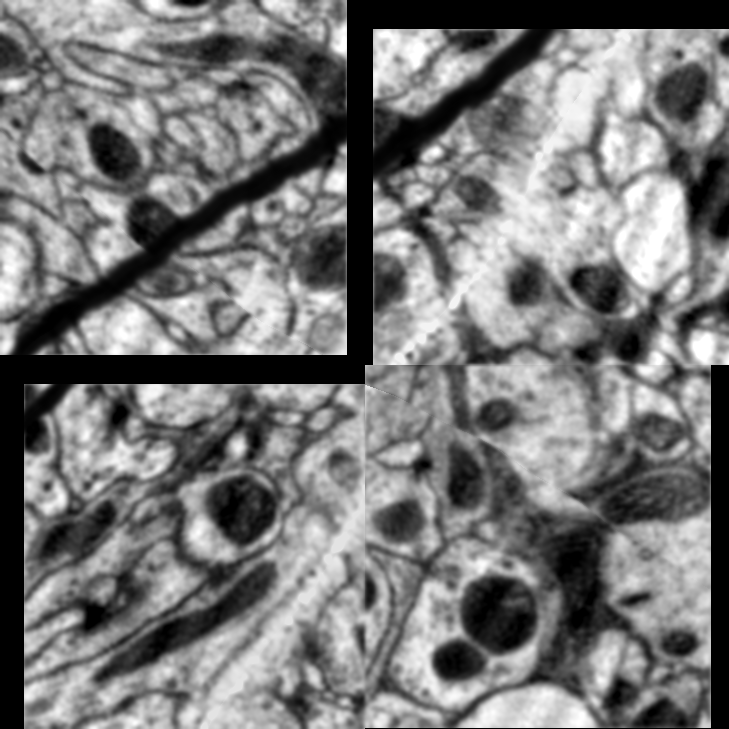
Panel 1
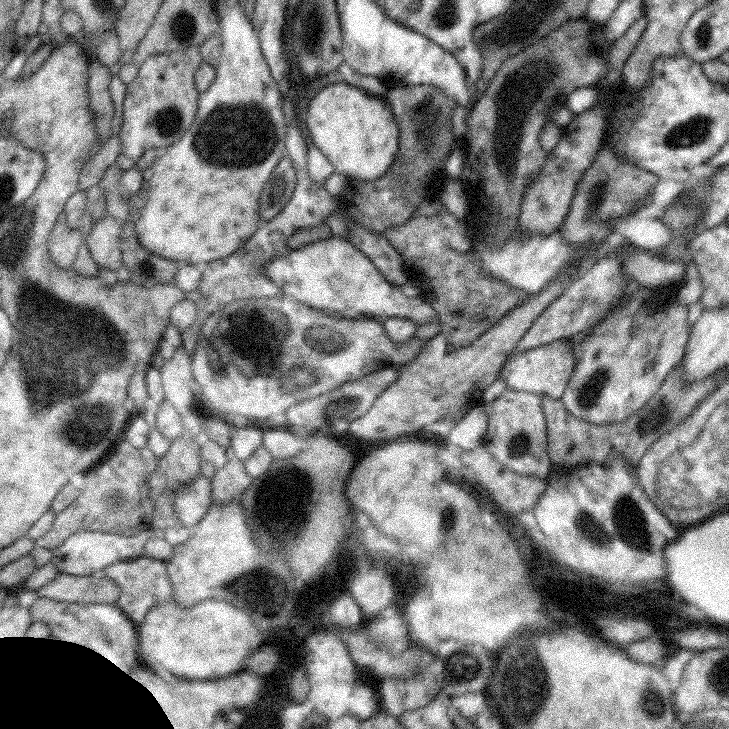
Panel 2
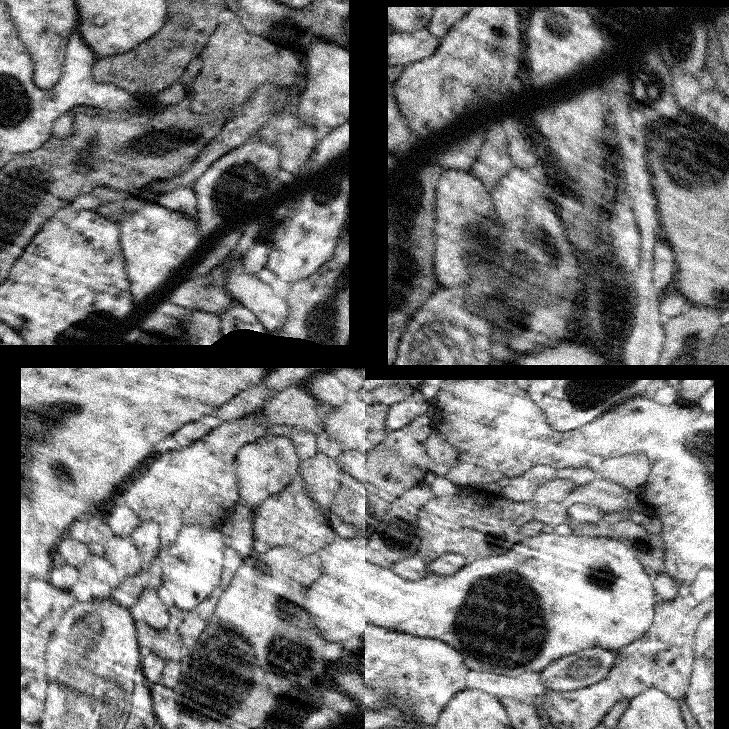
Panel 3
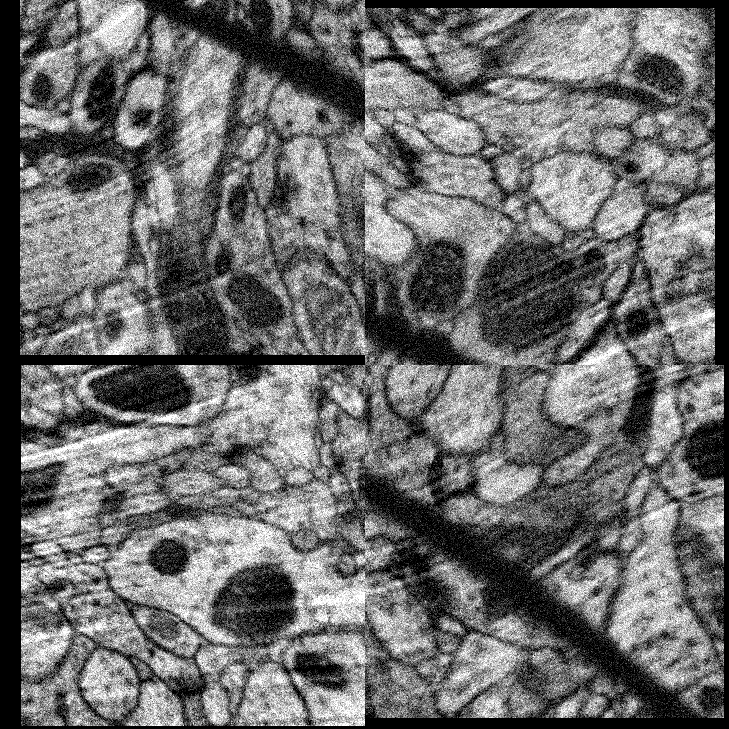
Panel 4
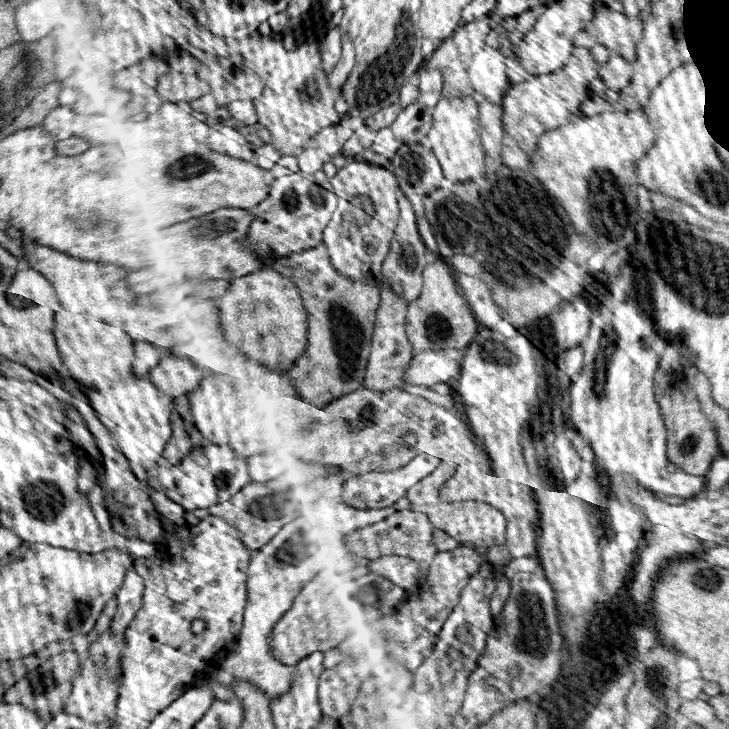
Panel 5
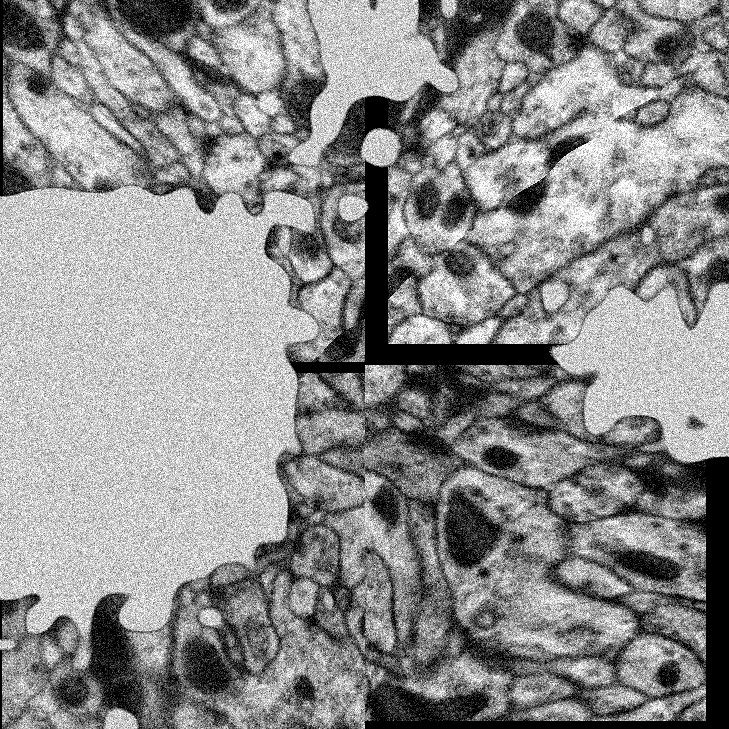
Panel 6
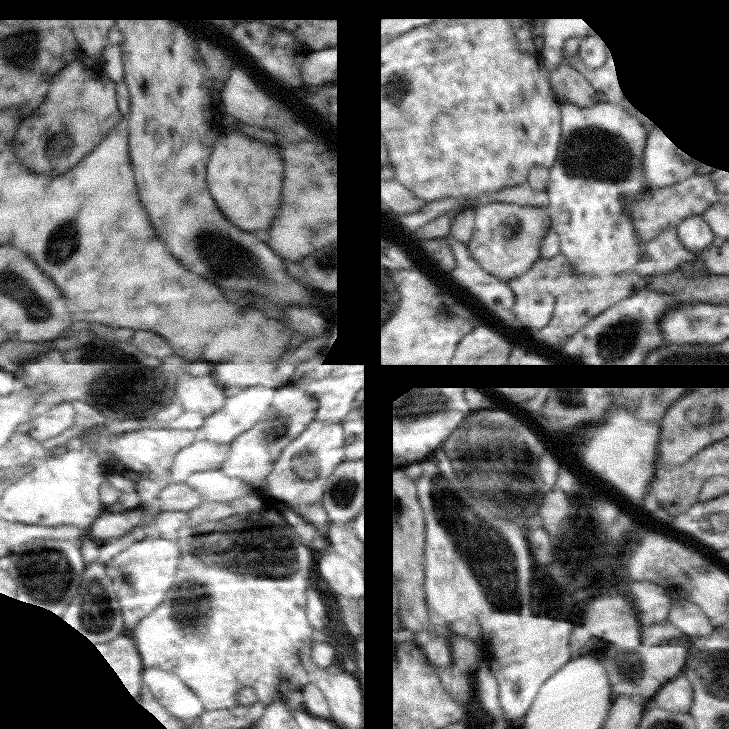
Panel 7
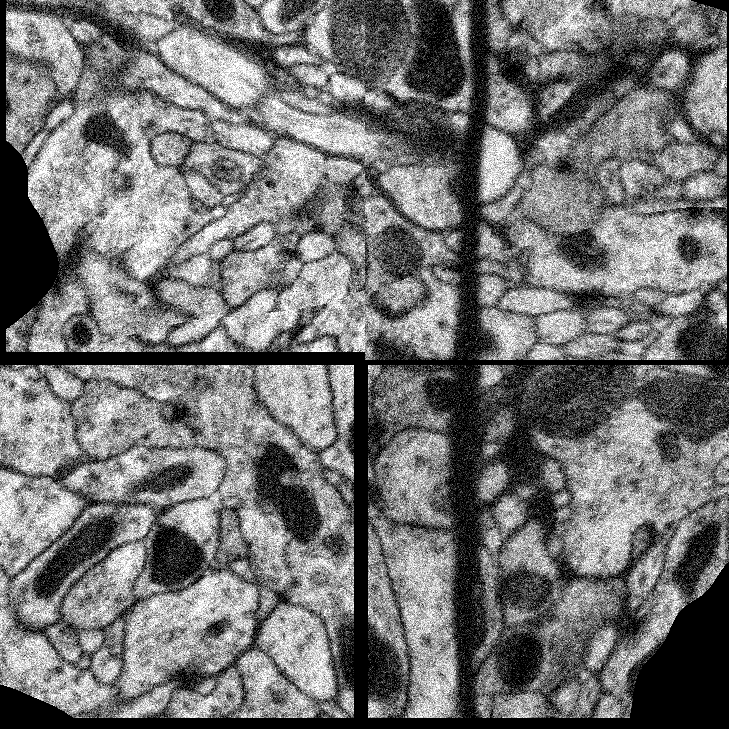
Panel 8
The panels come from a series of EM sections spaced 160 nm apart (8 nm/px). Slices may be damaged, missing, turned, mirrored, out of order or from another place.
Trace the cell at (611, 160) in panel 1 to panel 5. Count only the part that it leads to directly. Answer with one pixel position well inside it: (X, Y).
(550, 100)

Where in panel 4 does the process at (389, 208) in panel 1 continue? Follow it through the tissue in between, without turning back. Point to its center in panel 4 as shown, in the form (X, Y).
(681, 169)

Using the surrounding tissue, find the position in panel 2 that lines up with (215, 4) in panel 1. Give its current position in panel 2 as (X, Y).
(0, 206)

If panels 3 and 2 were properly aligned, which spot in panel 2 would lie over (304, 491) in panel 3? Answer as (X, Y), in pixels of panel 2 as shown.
(93, 584)

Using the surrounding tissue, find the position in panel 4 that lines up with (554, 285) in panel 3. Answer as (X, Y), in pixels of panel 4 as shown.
(225, 273)

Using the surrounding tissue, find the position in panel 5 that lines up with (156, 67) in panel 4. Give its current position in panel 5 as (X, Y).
(568, 453)

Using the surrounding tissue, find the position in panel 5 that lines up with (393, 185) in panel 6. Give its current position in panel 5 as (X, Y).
(344, 177)

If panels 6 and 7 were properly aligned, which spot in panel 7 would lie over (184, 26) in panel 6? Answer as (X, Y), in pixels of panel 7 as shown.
(69, 566)

